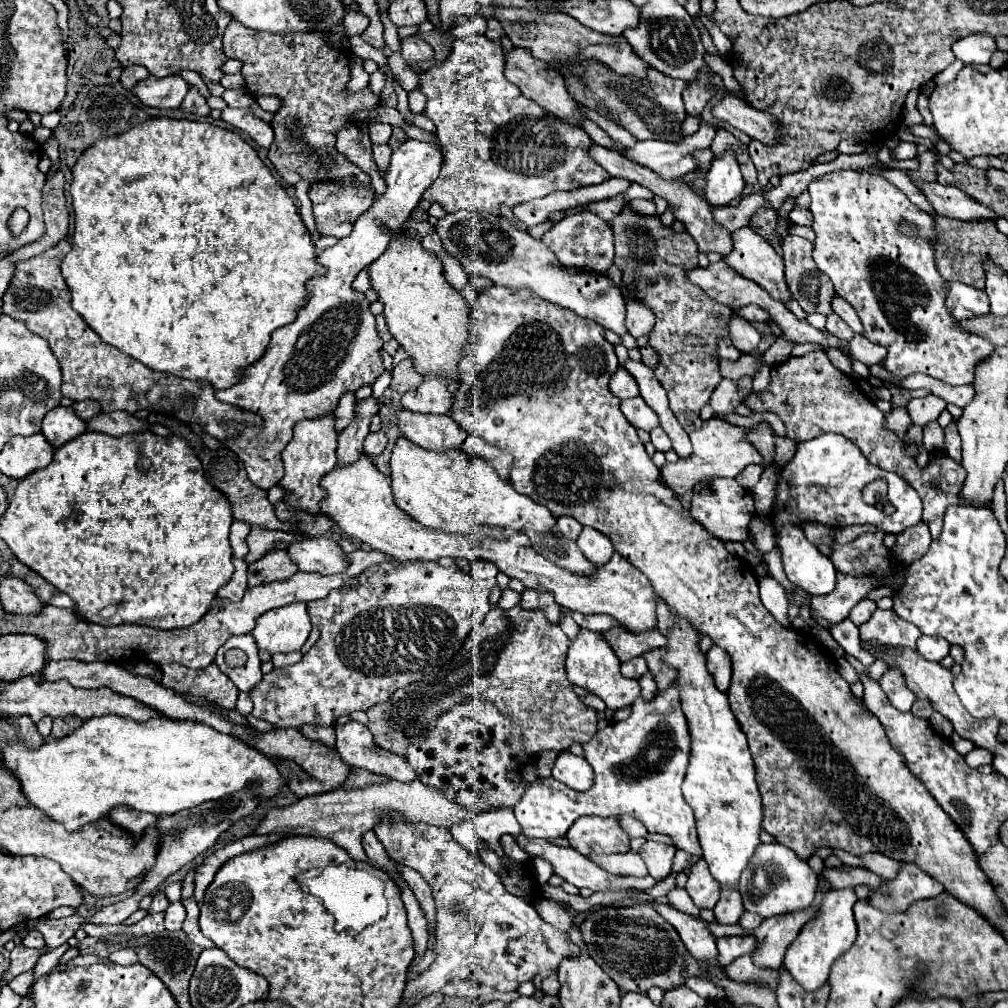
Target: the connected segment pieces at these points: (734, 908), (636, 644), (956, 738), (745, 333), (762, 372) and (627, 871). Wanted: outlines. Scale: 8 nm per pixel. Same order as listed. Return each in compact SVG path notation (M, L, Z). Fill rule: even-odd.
M720 889L720 901L714 907L714 915L718 923L734 925L738 923L742 913L744 913L744 907L742 907L742 897L738 889Z
M614 627L604 633L604 639L616 653L616 657L624 663L634 657L642 657L644 653L656 649L660 645L660 633L632 633L624 627Z
M956 732L952 733L950 737L950 742L954 747L954 749L962 756L965 756L968 752L970 752L975 747L972 741L960 737Z
M734 313L732 325L730 325L730 339L740 353L748 353L750 349L754 349L758 345L760 333L746 319L742 319Z
M762 361L762 365L760 365L758 373L754 375L754 391L766 389L766 387L768 387L768 383L770 383L770 367L768 367L768 363L764 363L764 361Z
M636 851L618 853L618 855L586 855L592 863L606 869L614 875L634 875L634 877L646 877L648 869L642 857Z

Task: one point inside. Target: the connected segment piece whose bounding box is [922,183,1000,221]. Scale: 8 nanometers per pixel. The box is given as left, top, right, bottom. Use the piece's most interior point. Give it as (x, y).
(948, 201)

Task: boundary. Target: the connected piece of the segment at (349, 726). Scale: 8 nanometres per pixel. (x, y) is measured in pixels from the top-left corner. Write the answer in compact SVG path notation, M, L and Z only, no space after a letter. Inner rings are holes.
M356 721L336 725L336 751L350 767L366 769L404 783L416 779L416 771L408 765L408 761L380 749L374 743L372 733L368 733L368 727Z

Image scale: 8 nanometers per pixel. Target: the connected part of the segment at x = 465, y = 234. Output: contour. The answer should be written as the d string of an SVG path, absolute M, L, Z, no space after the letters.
M484 211L446 213L436 223L436 233L444 249L454 255L470 277L488 277L496 285L510 289L530 287L538 297L562 305L580 317L588 317L618 335L628 329L624 325L624 297L618 285L604 275L570 275L560 269L558 259L544 243L532 239L526 231L514 229L506 219Z

